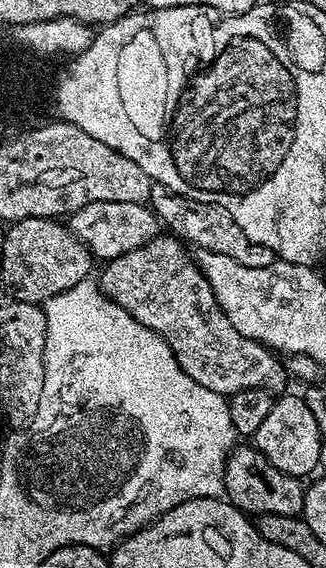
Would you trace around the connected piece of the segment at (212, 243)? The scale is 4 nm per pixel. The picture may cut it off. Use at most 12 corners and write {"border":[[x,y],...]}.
{"border":[[161,184],[149,202],[174,236],[245,267],[275,252],[253,243],[225,211]]}

